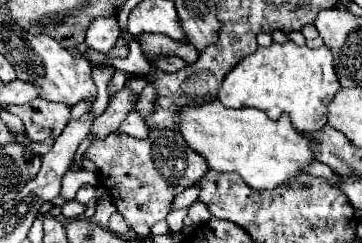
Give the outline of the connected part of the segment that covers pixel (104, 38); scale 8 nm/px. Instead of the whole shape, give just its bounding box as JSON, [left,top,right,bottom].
[86,19,120,53]

